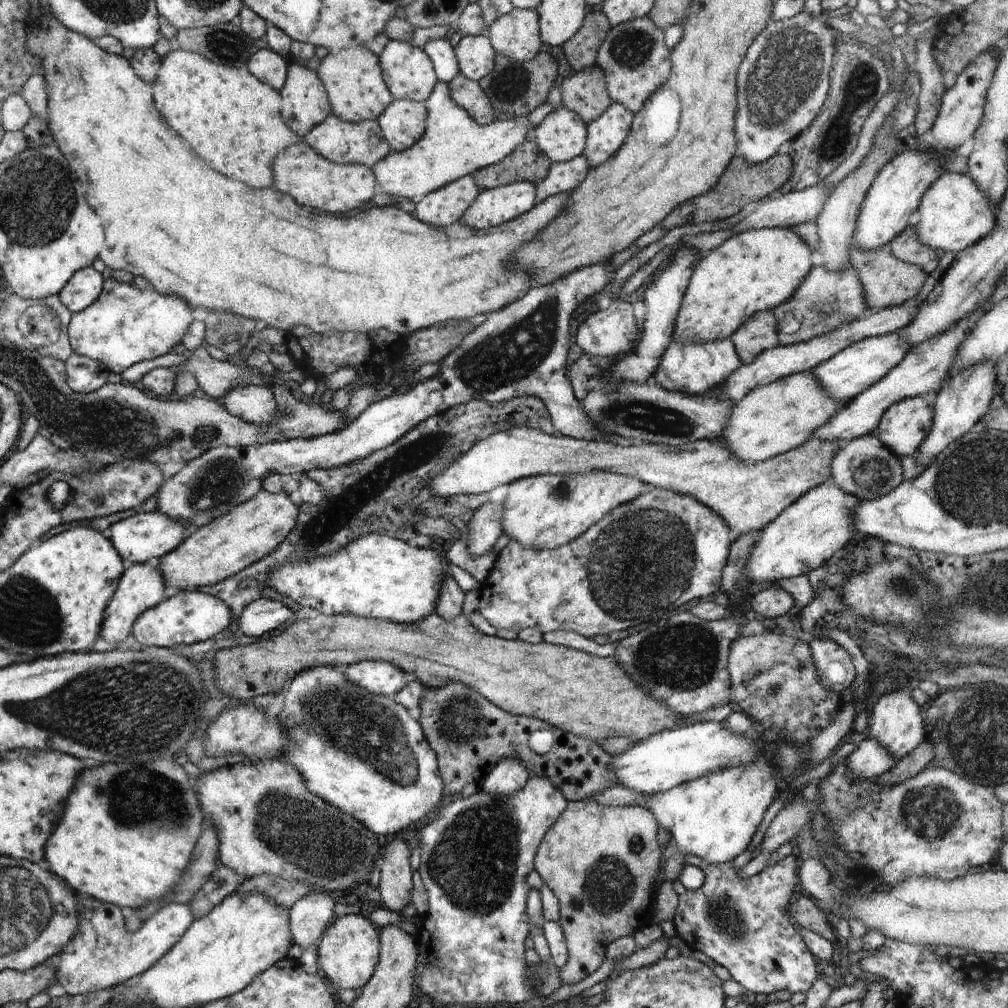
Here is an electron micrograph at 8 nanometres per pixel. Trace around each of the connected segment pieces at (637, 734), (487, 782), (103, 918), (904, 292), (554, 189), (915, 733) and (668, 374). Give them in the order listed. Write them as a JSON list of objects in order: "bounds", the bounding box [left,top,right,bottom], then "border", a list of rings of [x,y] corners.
[{"bounds":[213,612,685,743],"border":[[[436,612],[412,624],[393,623],[382,619],[344,614],[340,616],[316,616],[314,620],[300,620],[288,626],[276,638],[259,638],[249,645],[240,645],[217,651],[213,665],[217,686],[222,694],[249,701],[254,696],[274,692],[286,678],[293,678],[298,672],[314,666],[332,666],[341,669],[360,661],[388,661],[406,672],[416,672],[424,686],[438,688],[446,680],[462,682],[477,690],[493,705],[515,715],[534,717],[561,728],[564,732],[588,737],[594,741],[600,738],[626,736],[637,743],[662,732],[683,726],[685,718],[673,715],[664,703],[658,703],[643,691],[626,674],[624,667],[614,657],[598,657],[585,651],[577,651],[540,640],[531,644],[520,639],[501,639],[478,631],[463,614],[451,621]]]},{"bounds":[482,757,529,795],"border":[[[504,757],[482,780],[482,789],[488,794],[511,795],[522,788],[529,779],[527,766],[516,757]]]},{"bounds":[55,896,195,995],"border":[[[79,896],[79,900],[79,931],[75,934],[75,938],[63,948],[61,954],[58,955],[60,960],[55,964],[56,983],[60,984],[68,995],[103,991],[108,987],[116,987],[120,983],[126,983],[132,978],[138,978],[144,971],[158,963],[183,938],[188,927],[195,922],[188,905],[168,903],[160,907],[156,914],[149,916],[134,934],[130,934],[126,930],[119,906],[93,899],[90,896]]]},{"bounds":[848,242,928,311],"border":[[[851,242],[848,254],[849,264],[858,271],[865,290],[865,301],[872,311],[900,305],[906,300],[910,300],[921,291],[920,289],[928,277],[922,267],[896,258],[891,253],[888,243],[877,249],[868,250],[854,247]]]},{"bounds":[535,154,590,202],"border":[[[582,154],[568,162],[553,162],[544,180],[535,185],[537,202],[542,202],[554,194],[574,190],[590,170],[586,157]]]},{"bounds":[868,686,927,762],"border":[[[899,686],[898,689],[876,700],[869,713],[868,726],[869,738],[877,740],[877,743],[880,743],[890,755],[897,758],[897,762],[911,753],[927,737],[924,734],[921,705],[912,698],[908,686]]]},{"bounds":[653,339,743,395],"border":[[[674,339],[662,355],[653,381],[669,391],[685,395],[706,395],[720,388],[725,380],[743,365],[732,345],[732,339],[720,339],[700,344]]]}]

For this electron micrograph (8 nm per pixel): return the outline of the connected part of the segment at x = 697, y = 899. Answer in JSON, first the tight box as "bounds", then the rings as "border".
{"bounds":[671,853,819,998],"border":[[[795,853],[788,855],[749,878],[742,878],[738,875],[739,869],[733,868],[733,860],[710,864],[697,856],[685,855],[684,864],[701,868],[705,874],[705,880],[697,890],[691,891],[686,889],[675,876],[673,885],[679,901],[671,920],[675,922],[676,934],[684,939],[692,950],[700,950],[712,958],[715,964],[724,966],[744,990],[756,992],[760,998],[778,990],[787,990],[791,994],[808,992],[819,977],[819,973],[816,971],[813,954],[808,950],[800,934],[800,928],[792,921],[789,913],[789,900],[794,894],[796,884],[799,883],[800,861],[797,855]]]}

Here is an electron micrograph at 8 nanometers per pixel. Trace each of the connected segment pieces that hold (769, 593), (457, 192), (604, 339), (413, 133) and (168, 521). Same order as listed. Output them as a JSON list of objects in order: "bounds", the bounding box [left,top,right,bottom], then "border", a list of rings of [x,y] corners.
[{"bounds":[750,584,795,618],"border":[[[774,584],[768,588],[758,588],[752,597],[750,606],[766,618],[778,618],[785,615],[793,606],[795,600],[789,592]]]},{"bounds":[414,175,479,228],"border":[[[471,175],[459,178],[419,200],[414,208],[416,218],[442,228],[461,222],[461,216],[479,193]]]},{"bounds":[576,298,638,357],"border":[[[619,298],[614,299],[608,308],[598,310],[591,314],[576,330],[576,342],[585,354],[594,357],[620,357],[628,353],[634,346],[634,340],[638,336],[636,327],[638,319],[634,317],[632,303],[624,302]]]},{"bounds":[376,99,427,152],"border":[[[393,99],[376,121],[391,150],[402,152],[422,138],[427,118],[425,101]]]},{"bounds":[107,510,186,565],"border":[[[158,510],[149,513],[138,511],[131,517],[123,518],[112,524],[107,535],[118,550],[119,555],[133,565],[151,560],[157,561],[167,555],[168,552],[174,551],[176,547],[182,544],[184,536],[186,536],[186,528]]]}]

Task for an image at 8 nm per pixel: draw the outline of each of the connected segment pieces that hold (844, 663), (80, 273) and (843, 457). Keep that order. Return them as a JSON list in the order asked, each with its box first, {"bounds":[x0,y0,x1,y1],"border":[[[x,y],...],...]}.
[{"bounds":[808,638,855,693],"border":[[[830,638],[815,639],[808,644],[820,682],[835,693],[852,688],[855,666],[843,646]]]},{"bounds":[59,266,102,313],"border":[[[92,266],[77,270],[59,292],[60,302],[71,313],[86,310],[102,294],[102,280]]]},{"bounds":[831,433,904,502],"border":[[[876,433],[841,444],[840,450],[832,459],[831,471],[835,485],[844,492],[853,494],[860,502],[886,496],[904,480],[901,458],[890,452]]]}]

